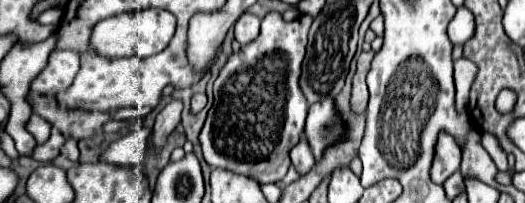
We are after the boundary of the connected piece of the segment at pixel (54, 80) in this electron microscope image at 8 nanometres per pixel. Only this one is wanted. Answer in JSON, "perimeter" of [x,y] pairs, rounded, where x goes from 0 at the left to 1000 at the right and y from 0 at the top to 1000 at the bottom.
{"perimeter":[[[118,246],[118,256],[99,256],[88,345],[61,404],[61,453],[110,453],[126,443],[141,374],[152,345],[152,266],[141,246]]]}

